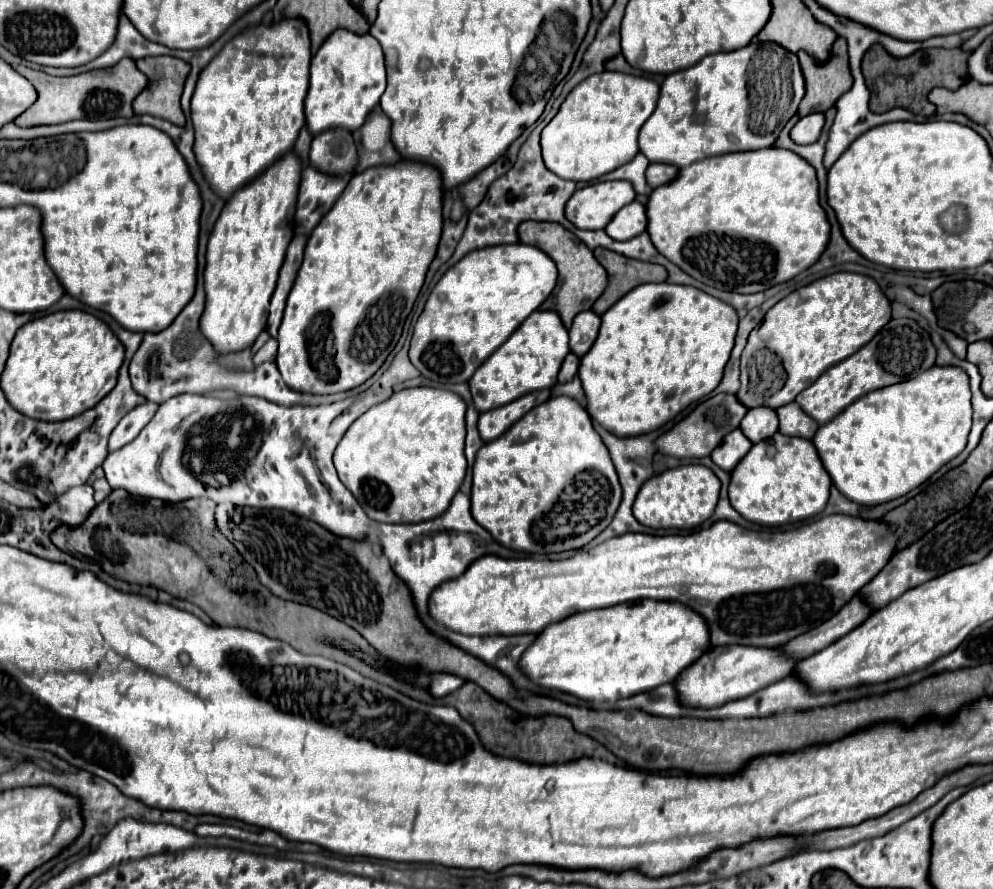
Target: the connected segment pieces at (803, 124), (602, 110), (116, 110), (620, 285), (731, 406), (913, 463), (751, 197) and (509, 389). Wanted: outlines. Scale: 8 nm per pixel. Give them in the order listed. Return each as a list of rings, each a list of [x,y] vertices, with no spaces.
[[[812,113],[808,117],[802,117],[790,131],[790,139],[798,145],[810,145],[820,137],[820,131],[824,127],[824,115]]]
[[[602,71],[584,79],[568,93],[556,117],[542,129],[544,165],[560,179],[584,183],[626,165],[638,153],[638,131],[654,113],[658,95],[660,85],[646,77]]]
[[[122,59],[118,65],[114,65],[110,69],[88,71],[88,73],[80,73],[80,75],[74,75],[74,77],[50,77],[44,71],[34,71],[34,69],[28,69],[24,65],[18,65],[16,71],[22,77],[26,77],[38,91],[38,101],[30,107],[30,111],[24,111],[24,115],[14,121],[18,127],[58,125],[58,123],[66,123],[66,121],[72,121],[72,119],[112,119],[112,117],[126,117],[126,119],[130,119],[134,115],[132,101],[148,85],[148,77],[142,71],[138,71],[138,67],[134,65],[132,59]]]
[[[602,247],[594,249],[594,255],[608,273],[608,287],[592,307],[598,315],[604,315],[616,301],[620,301],[634,287],[642,283],[662,283],[668,277],[662,265],[634,261]]]
[[[718,393],[718,395],[702,401],[686,419],[678,421],[668,433],[664,433],[656,441],[656,447],[658,447],[660,453],[666,453],[666,455],[672,455],[672,457],[678,457],[678,459],[706,457],[718,447],[718,443],[724,439],[726,433],[740,427],[740,421],[746,415],[746,411],[748,409],[736,399],[736,395]]]
[[[930,367],[914,379],[866,393],[830,423],[820,425],[812,443],[842,495],[860,505],[876,505],[906,495],[910,489],[924,483],[942,465],[960,455],[966,447],[972,427],[972,405],[968,375],[958,367]]]
[[[776,147],[708,157],[708,159],[702,159],[698,163],[692,163],[692,165],[680,169],[674,181],[670,181],[662,187],[656,187],[650,193],[648,203],[646,203],[646,215],[648,215],[648,229],[646,231],[648,231],[654,247],[658,249],[658,253],[662,253],[668,261],[678,265],[684,273],[688,273],[696,281],[706,283],[716,289],[722,289],[722,291],[734,291],[734,293],[758,293],[758,291],[766,291],[768,287],[774,287],[778,283],[790,281],[792,277],[796,277],[798,273],[802,273],[804,269],[808,269],[810,265],[814,265],[818,261],[818,257],[826,249],[826,243],[830,237],[830,225],[826,221],[826,213],[818,203],[818,181],[816,181],[814,169],[796,153],[786,151],[786,149],[776,149]]]
[[[534,311],[512,335],[500,345],[492,357],[488,357],[476,373],[470,377],[470,393],[476,411],[484,413],[502,407],[530,391],[552,389],[556,385],[556,375],[568,349],[568,331],[562,325],[558,313],[554,311]]]

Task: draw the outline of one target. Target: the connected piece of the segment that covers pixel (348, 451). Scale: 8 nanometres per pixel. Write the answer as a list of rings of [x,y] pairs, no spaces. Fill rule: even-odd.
[[[414,387],[394,393],[350,425],[336,447],[334,467],[340,481],[356,497],[370,519],[382,523],[420,523],[446,511],[466,473],[464,413],[466,403],[460,395],[434,387]]]

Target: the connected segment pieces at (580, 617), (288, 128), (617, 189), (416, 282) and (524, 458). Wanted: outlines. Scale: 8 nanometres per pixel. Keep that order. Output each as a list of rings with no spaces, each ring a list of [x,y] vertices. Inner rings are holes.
[[[642,599],[638,603],[622,603],[618,607],[576,613],[570,615],[570,619],[552,623],[524,651],[520,669],[540,687],[558,689],[584,701],[614,703],[674,681],[708,649],[710,631],[706,631],[706,619],[702,619],[702,615],[694,615],[694,611],[690,611],[690,607],[682,607],[682,603],[654,603],[654,599]]]
[[[282,19],[274,25],[250,25],[246,27],[246,31],[240,31],[234,39],[230,39],[222,51],[202,69],[198,83],[196,83],[196,91],[192,97],[192,123],[194,123],[194,131],[196,131],[196,141],[194,141],[194,153],[198,163],[202,165],[202,173],[208,179],[208,183],[212,185],[212,189],[216,193],[220,193],[222,197],[230,197],[236,189],[240,189],[242,185],[246,185],[248,181],[252,181],[254,177],[258,177],[262,171],[266,171],[276,159],[280,159],[286,151],[292,149],[298,131],[304,127],[304,97],[308,93],[308,79],[310,79],[310,33],[308,33],[308,25],[304,19]]]
[[[604,181],[578,189],[566,203],[566,219],[578,229],[604,229],[636,197],[628,181]]]
[[[400,159],[394,165],[378,165],[378,167],[370,167],[362,173],[356,173],[350,183],[346,185],[342,197],[334,203],[334,207],[322,217],[322,223],[318,223],[318,227],[310,233],[308,237],[308,245],[304,251],[304,261],[302,267],[298,271],[298,277],[294,281],[294,287],[288,295],[288,303],[286,303],[286,311],[284,311],[284,319],[282,325],[278,329],[278,355],[276,355],[276,365],[278,371],[282,373],[284,383],[294,389],[294,391],[306,391],[306,393],[338,393],[338,391],[348,391],[352,387],[362,385],[366,379],[370,379],[380,365],[386,361],[386,357],[390,355],[390,351],[394,349],[394,345],[398,343],[400,335],[402,335],[402,325],[408,317],[408,313],[412,311],[412,305],[424,285],[428,267],[436,255],[438,249],[438,241],[442,235],[442,179],[438,179],[438,171],[434,171],[434,167],[426,167],[426,163],[414,163],[408,159]]]
[[[550,397],[528,411],[502,437],[486,443],[474,463],[472,477],[472,517],[500,545],[524,553],[562,553],[588,545],[612,521],[622,499],[616,469],[608,449],[592,427],[592,419],[578,401],[570,397]]]

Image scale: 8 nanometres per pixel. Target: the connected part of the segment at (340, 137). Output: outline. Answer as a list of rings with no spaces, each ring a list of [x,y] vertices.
[[[324,131],[314,137],[310,163],[322,173],[352,173],[356,165],[356,145],[350,131]]]

